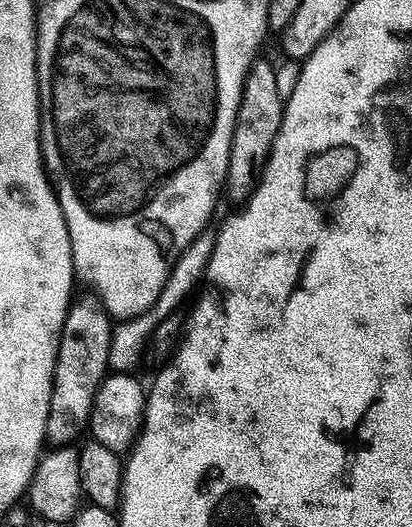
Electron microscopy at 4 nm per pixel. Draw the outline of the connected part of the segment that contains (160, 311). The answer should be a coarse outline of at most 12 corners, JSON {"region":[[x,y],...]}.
{"region":[[213,232],[179,255],[156,303],[113,326],[110,369],[134,371],[150,336],[206,276]]}

